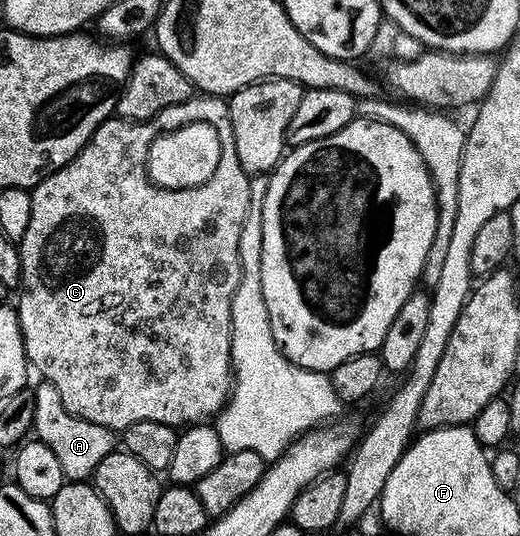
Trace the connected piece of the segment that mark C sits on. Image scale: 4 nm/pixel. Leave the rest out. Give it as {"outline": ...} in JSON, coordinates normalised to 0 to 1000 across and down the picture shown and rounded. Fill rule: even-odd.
{"outline":[[[390,175],[387,181],[375,181],[350,192],[338,203],[340,213],[362,215],[354,218],[371,218],[375,224],[404,224],[412,237],[421,244],[421,256],[427,259],[427,284],[423,285],[421,308],[408,330],[398,336],[387,349],[362,351],[358,354],[310,354],[290,343],[283,332],[281,299],[283,299],[283,272],[292,259],[292,246],[287,244],[287,235],[281,229],[254,229],[248,222],[231,222],[225,218],[210,218],[198,222],[188,231],[188,239],[181,243],[181,256],[169,269],[169,280],[162,293],[152,293],[140,304],[129,304],[112,319],[102,319],[92,332],[63,351],[62,369],[65,381],[62,382],[62,405],[50,414],[50,433],[46,442],[33,455],[35,476],[42,481],[42,535],[50,543],[42,543],[35,550],[35,565],[31,563],[31,578],[35,584],[35,604],[42,616],[42,634],[50,646],[50,666],[60,687],[65,685],[81,698],[79,705],[100,716],[115,733],[115,741],[123,748],[127,765],[142,776],[144,782],[167,782],[194,797],[208,797],[225,800],[225,797],[238,797],[250,800],[258,789],[269,787],[300,787],[333,800],[350,800],[360,793],[387,791],[390,785],[402,784],[402,774],[417,776],[429,765],[438,750],[438,739],[446,728],[446,683],[442,662],[442,571],[450,560],[450,549],[458,537],[458,526],[465,522],[469,511],[469,496],[465,485],[458,479],[458,459],[462,457],[462,427],[469,418],[471,399],[477,397],[479,364],[485,354],[483,328],[475,326],[469,313],[462,308],[462,293],[454,293],[454,256],[446,248],[446,233],[442,231],[442,203],[433,183]]]}

